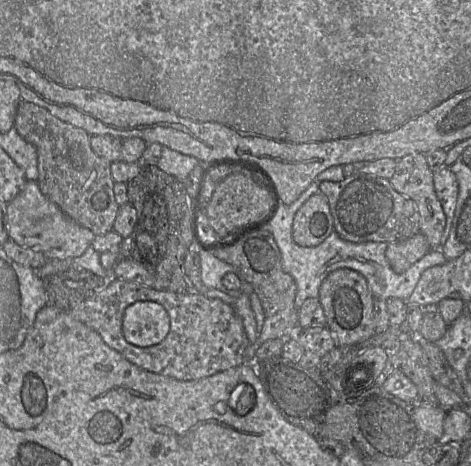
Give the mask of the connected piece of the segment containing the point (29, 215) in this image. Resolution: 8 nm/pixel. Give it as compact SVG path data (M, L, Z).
M27 180L18 195L7 204L8 235L19 246L42 252L48 259L81 256L95 238L93 232L68 217L40 191L37 181Z

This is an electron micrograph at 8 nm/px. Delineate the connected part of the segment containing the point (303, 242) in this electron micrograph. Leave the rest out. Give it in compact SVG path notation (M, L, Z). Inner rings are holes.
M318 192L296 212L292 225L293 240L302 247L315 247L333 231L334 219L328 199Z

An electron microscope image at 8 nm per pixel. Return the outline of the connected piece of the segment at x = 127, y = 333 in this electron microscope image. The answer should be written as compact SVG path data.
M137 301L123 314L122 333L127 342L149 347L163 341L170 331L170 316L166 309L154 301Z

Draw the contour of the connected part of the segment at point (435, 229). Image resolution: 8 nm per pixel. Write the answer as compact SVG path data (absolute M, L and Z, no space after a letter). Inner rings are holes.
M412 153L397 160L395 173L389 181L398 193L414 202L420 215L420 233L426 237L431 249L440 249L446 216L436 195L433 172L424 154Z

